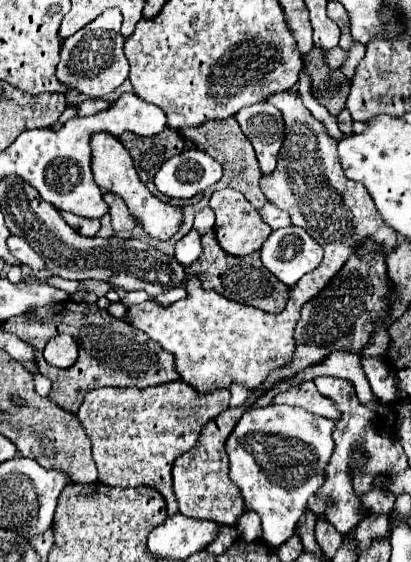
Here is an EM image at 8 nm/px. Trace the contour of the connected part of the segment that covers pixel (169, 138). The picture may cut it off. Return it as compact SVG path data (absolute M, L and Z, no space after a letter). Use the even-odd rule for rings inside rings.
M165 128L161 134L155 134L153 138L137 138L135 134L123 132L119 136L119 140L129 150L129 154L131 154L133 162L135 162L135 170L139 172L141 182L155 196L159 196L159 190L153 184L155 172L171 156L181 154L185 150L185 138L181 136L181 132L177 132L173 128Z

